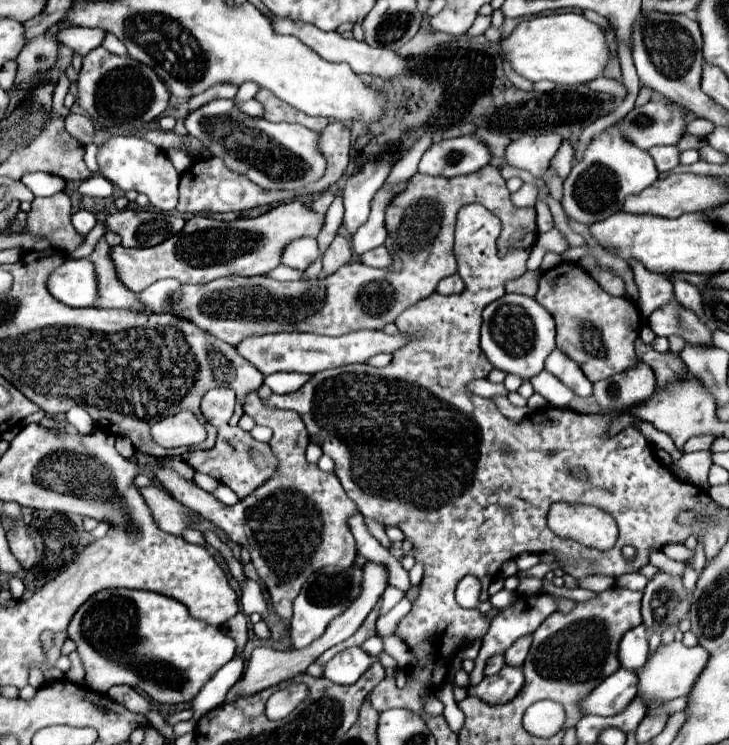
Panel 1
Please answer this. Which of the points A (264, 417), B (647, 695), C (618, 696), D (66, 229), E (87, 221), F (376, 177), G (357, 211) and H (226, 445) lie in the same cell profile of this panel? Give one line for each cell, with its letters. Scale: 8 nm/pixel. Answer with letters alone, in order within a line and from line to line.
A
B
C
D
E
F G
H

